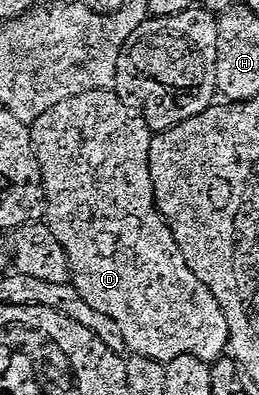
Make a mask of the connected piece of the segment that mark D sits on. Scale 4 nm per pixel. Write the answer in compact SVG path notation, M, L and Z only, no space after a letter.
M113 89L94 90L80 92L79 95L57 101L46 112L36 116L34 122L29 123L29 128L36 160L40 164L40 172L42 173L42 187L46 193L44 221L52 232L52 236L56 236L56 240L60 240L60 246L64 248L64 252L68 256L72 284L80 292L80 296L84 296L84 300L88 300L88 304L92 304L92 308L97 308L99 312L104 312L104 316L112 316L112 320L116 320L117 326L120 327L120 333L124 336L126 350L130 354L148 356L163 364L172 361L176 356L184 356L185 354L191 354L208 363L223 357L227 353L230 341L230 329L226 323L224 312L220 308L216 296L212 296L212 292L196 276L196 272L192 272L192 268L188 268L178 247L178 241L174 239L174 232L170 228L169 221L162 217L162 213L158 211L158 206L154 202L154 185L148 164L152 131L149 124L142 119L142 115L129 110Z

